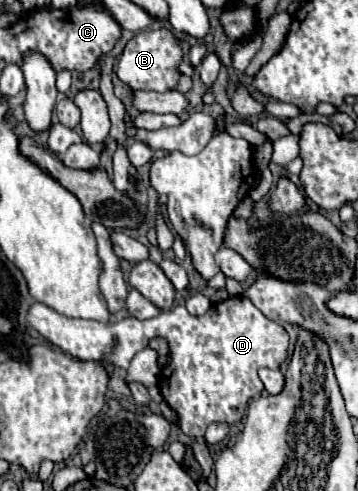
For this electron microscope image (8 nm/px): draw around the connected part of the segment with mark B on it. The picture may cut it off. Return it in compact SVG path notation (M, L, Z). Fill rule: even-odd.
M165 27L161 29L151 29L135 35L133 39L127 41L121 57L117 59L115 73L117 77L127 83L131 89L153 89L153 91L165 91L165 89L175 89L181 73L179 73L179 63L183 61L183 51L181 51L181 41Z

